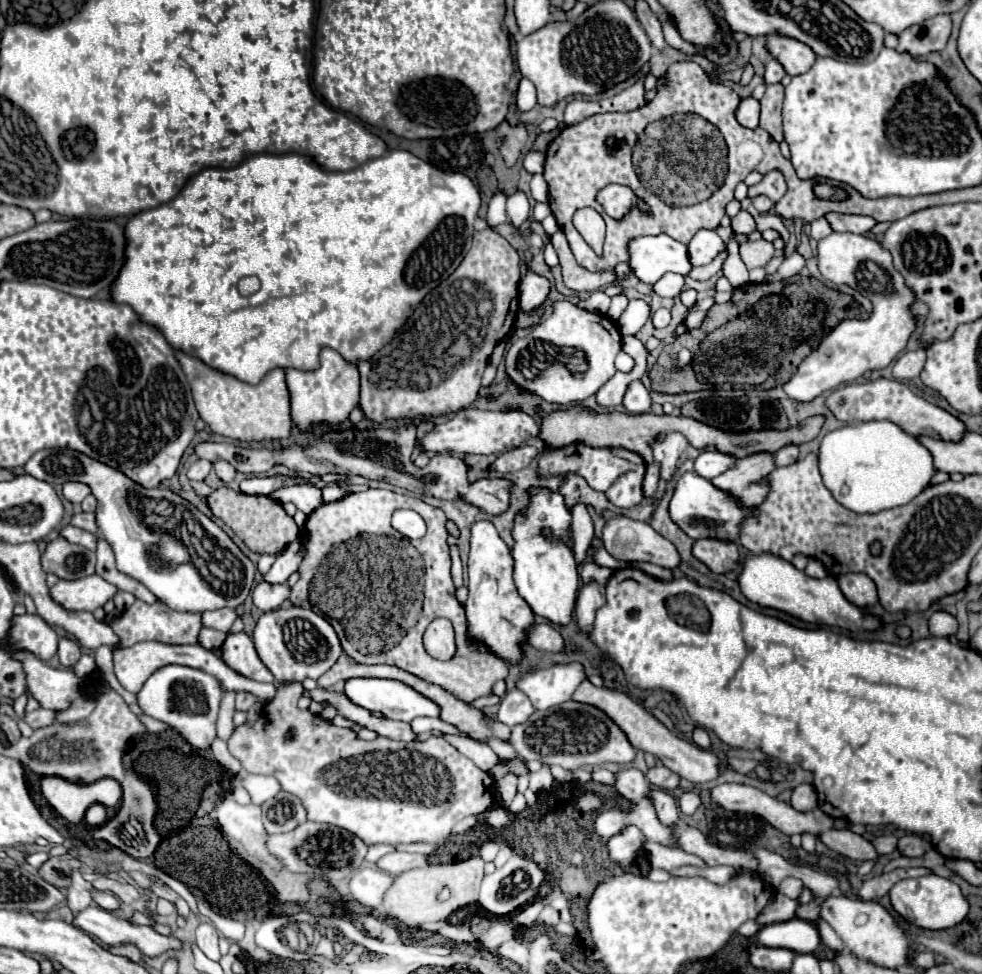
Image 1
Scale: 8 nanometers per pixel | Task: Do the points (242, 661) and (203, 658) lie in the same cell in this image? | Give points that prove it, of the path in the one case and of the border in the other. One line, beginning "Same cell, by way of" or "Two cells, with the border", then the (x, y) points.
Two cells, with the border (220, 654), (223, 661), (241, 675), (255, 681), (276, 683)

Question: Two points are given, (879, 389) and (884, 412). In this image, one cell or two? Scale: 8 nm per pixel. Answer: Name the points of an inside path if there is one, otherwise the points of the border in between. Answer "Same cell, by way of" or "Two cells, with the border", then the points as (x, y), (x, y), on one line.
Same cell, by way of (880, 401)

